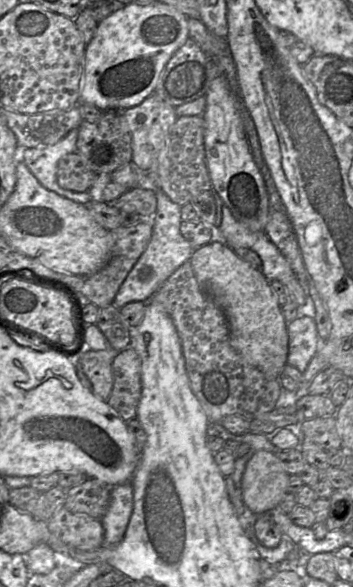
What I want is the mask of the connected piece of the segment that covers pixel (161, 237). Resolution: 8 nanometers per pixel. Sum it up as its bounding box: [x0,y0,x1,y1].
[113,188,195,309]

